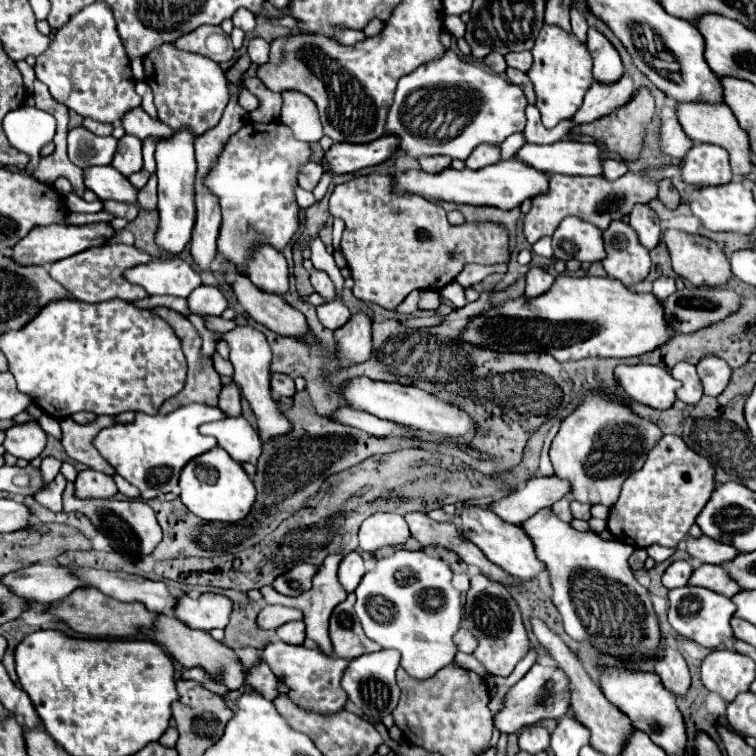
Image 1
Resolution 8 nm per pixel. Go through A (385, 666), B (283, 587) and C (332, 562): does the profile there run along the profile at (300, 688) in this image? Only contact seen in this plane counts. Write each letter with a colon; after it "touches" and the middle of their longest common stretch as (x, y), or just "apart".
A: touches (340, 681)
B: apart
C: touches (324, 653)

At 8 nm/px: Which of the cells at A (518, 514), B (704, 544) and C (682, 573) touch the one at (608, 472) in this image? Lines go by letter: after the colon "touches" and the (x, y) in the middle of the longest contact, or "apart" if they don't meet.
A: touches (564, 480)
B: apart
C: apart

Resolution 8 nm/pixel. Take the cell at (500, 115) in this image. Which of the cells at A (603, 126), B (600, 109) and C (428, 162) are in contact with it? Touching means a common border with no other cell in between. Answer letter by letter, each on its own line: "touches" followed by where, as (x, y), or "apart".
A: apart
B: apart
C: touches (435, 154)

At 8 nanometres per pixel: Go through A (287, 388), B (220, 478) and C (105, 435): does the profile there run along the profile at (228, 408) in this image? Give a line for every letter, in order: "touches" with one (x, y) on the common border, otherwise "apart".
A: apart
B: apart
C: touches (221, 411)

